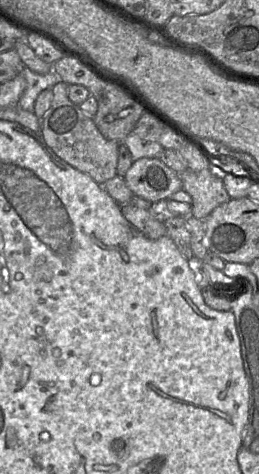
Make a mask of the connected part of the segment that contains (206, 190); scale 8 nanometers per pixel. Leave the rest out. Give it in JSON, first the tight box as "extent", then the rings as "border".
{"extent":[180,168,231,220],"border":[[[212,168],[201,172],[190,169],[180,174],[182,189],[192,197],[191,214],[204,220],[216,207],[228,202],[231,197],[225,189],[219,172]]]}

